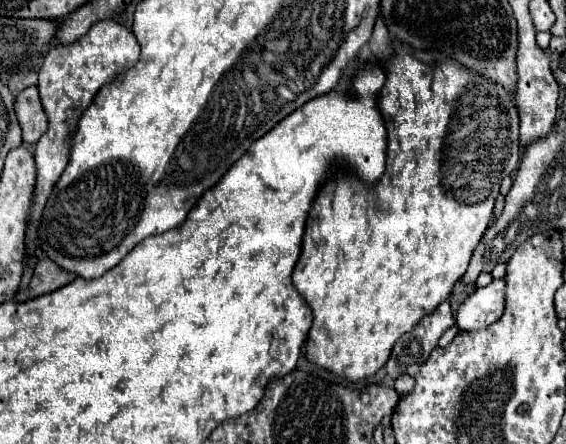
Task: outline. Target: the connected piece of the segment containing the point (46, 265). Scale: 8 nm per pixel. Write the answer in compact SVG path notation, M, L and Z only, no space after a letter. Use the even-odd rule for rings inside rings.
M42 259L34 267L34 275L32 275L30 285L16 295L16 301L28 301L38 295L46 295L46 293L56 291L62 285L70 283L72 279L74 279L74 273L66 273L64 269L58 269L58 265L54 265L54 261Z

